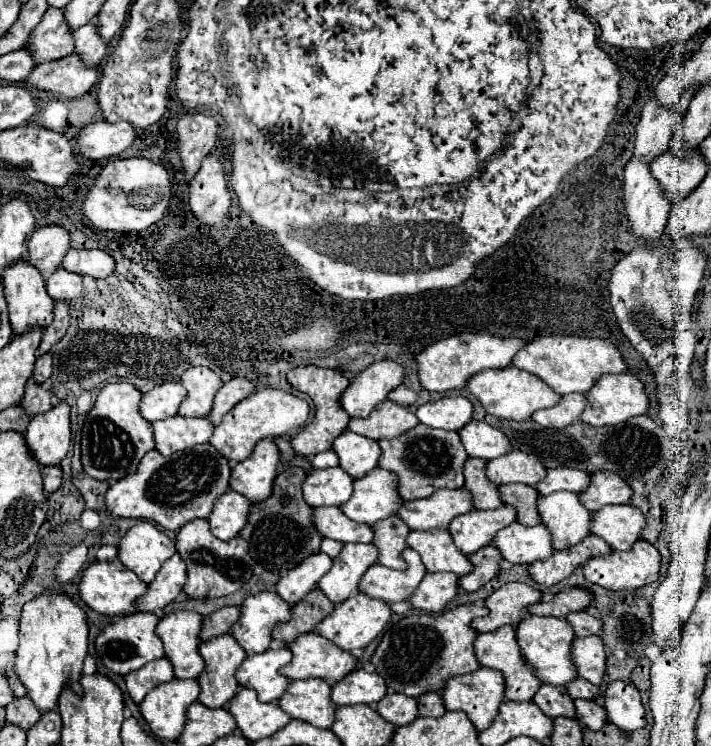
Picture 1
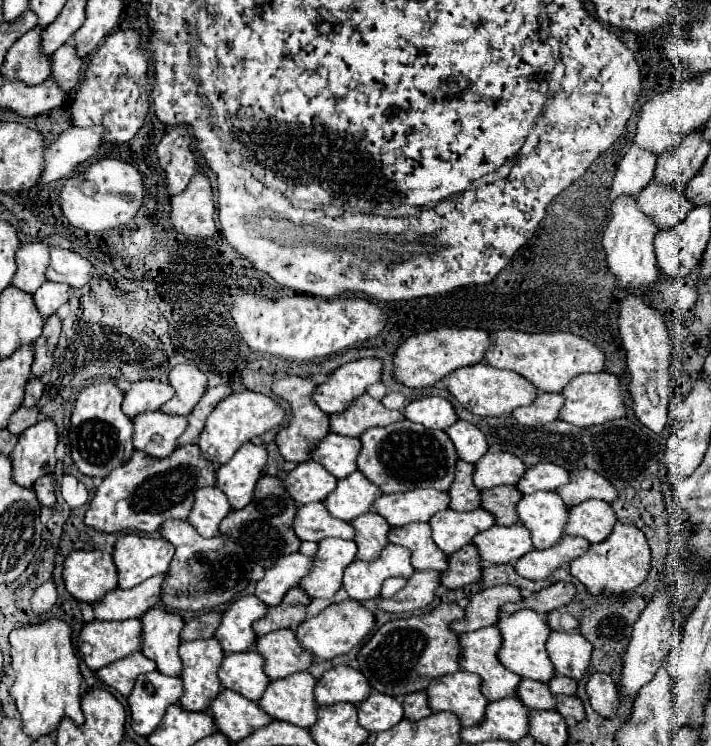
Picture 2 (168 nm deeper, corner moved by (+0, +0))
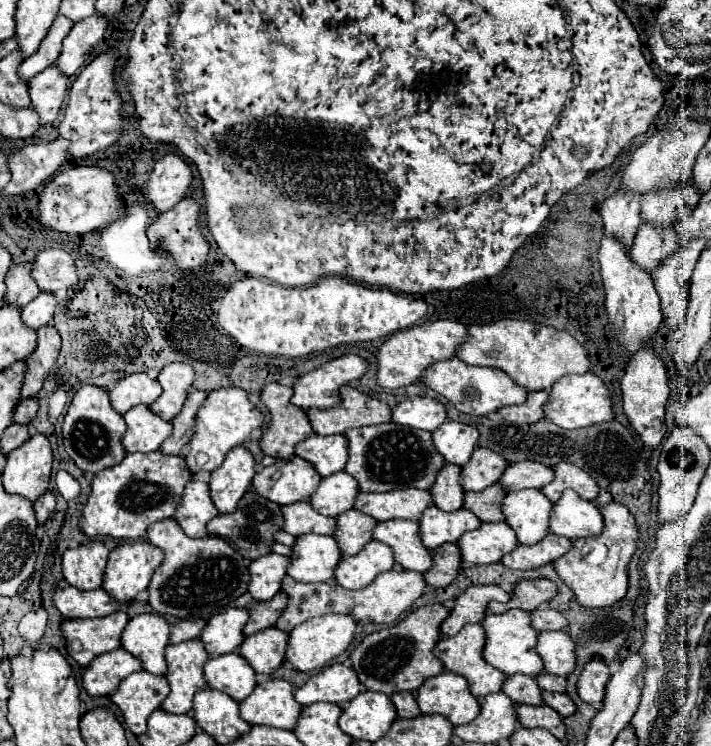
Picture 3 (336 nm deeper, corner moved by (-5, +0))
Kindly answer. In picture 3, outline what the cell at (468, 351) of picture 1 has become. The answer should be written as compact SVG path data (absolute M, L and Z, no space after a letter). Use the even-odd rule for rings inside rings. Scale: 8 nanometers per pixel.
M429 321L413 325L409 329L389 335L389 339L377 349L377 377L375 381L385 389L399 389L419 381L421 373L435 361L455 357L457 347L465 341L467 329L457 321Z

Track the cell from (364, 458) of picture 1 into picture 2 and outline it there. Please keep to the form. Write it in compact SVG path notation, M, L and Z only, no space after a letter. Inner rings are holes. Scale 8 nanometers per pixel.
M328 433L324 441L314 449L312 459L330 471L336 479L344 479L348 473L354 473L358 469L356 459L360 455L360 449L362 443L358 439Z

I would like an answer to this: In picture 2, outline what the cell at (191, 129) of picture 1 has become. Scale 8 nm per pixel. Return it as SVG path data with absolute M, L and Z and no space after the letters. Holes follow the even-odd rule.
M186 125L170 129L156 147L162 169L166 171L168 193L176 195L186 189L190 177L196 173L196 157L192 149L194 137Z

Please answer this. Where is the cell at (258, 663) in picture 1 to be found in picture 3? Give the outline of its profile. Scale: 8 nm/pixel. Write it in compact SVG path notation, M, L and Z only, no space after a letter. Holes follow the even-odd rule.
M237 651L209 659L205 663L205 681L211 689L227 693L235 701L243 701L257 685L255 671Z

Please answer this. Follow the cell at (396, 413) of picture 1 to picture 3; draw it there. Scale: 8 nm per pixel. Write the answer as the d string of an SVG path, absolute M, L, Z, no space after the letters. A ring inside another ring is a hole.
M341 387L341 401L335 407L329 409L307 409L307 417L309 423L313 427L313 433L317 435L335 435L335 433L345 433L347 429L357 429L357 427L365 427L365 425L379 425L379 423L387 423L389 421L389 411L391 407L379 399L373 399L365 393L361 393L355 387Z

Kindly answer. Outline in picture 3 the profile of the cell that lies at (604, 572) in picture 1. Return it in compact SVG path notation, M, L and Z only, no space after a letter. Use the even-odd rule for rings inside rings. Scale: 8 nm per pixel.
M607 503L601 505L601 513L603 513L603 531L595 537L573 539L573 547L565 555L553 561L555 573L573 591L575 601L587 609L611 607L625 597L627 565L637 549L637 539L639 539L635 517L625 505Z

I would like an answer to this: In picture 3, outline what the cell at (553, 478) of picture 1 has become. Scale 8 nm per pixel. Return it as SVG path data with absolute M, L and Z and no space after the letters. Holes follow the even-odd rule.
M521 461L521 463L507 465L503 475L499 477L499 485L505 491L511 491L511 489L517 491L517 489L525 489L525 487L541 489L541 485L545 485L549 481L553 481L553 471L535 461Z

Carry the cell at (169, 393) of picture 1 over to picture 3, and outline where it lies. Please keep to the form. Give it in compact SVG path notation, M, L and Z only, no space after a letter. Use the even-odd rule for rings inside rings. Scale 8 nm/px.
M133 373L125 379L119 379L113 389L109 389L111 407L117 413L129 411L133 405L149 405L161 395L161 385L155 379L149 379L145 373Z

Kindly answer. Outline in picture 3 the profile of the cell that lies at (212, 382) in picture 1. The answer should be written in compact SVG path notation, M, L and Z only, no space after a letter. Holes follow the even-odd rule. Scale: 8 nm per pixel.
M169 363L169 365L165 365L161 369L159 377L157 377L157 381L163 387L163 393L157 401L153 401L149 405L149 409L155 415L159 415L161 419L171 421L179 413L181 405L185 403L185 397L191 391L193 377L195 377L195 371L187 363Z

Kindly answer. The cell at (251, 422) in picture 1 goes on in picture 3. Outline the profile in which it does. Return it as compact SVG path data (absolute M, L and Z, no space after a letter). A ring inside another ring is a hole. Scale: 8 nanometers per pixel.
M227 387L227 389L209 391L207 399L203 401L203 405L195 415L195 433L189 441L189 453L185 455L189 471L199 473L199 471L217 469L225 459L225 453L241 445L249 437L249 433L261 425L263 425L263 415L259 413L259 409L255 409L249 403L247 393L243 389Z

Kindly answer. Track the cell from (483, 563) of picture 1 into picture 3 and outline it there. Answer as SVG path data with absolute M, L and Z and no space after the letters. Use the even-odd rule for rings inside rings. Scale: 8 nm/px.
M445 543L441 547L437 547L433 553L433 565L429 571L425 571L425 581L439 589L439 587L447 587L461 569L461 555L455 543Z

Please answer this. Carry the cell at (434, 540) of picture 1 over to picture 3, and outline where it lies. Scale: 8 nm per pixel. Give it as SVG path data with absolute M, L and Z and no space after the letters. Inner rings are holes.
M405 519L379 521L373 529L373 539L391 547L395 563L403 565L403 569L425 573L433 559L429 551L421 545L417 537L417 523Z

